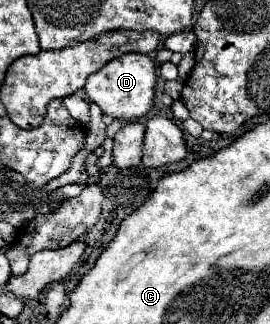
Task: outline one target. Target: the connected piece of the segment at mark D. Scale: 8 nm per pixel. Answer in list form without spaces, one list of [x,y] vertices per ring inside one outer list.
[[[121,54],[119,58],[105,64],[99,72],[91,74],[85,84],[85,94],[91,102],[95,102],[103,114],[109,114],[119,120],[131,120],[145,116],[153,106],[157,84],[155,62],[147,54]]]

